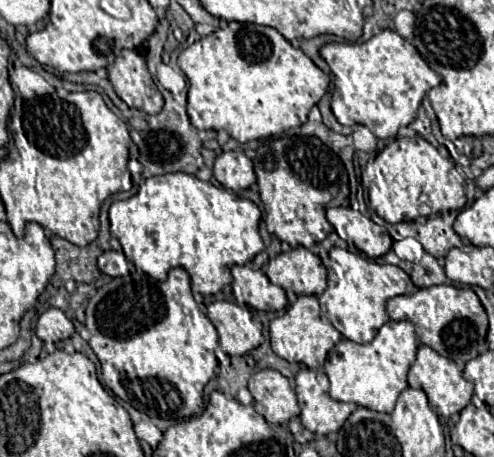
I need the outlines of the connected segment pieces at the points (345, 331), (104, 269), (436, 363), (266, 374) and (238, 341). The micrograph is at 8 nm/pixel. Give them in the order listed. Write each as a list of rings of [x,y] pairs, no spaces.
[[[342,248],[330,250],[330,270],[328,270],[328,288],[322,294],[322,304],[326,304],[326,312],[334,324],[334,328],[348,340],[358,344],[368,344],[376,332],[390,318],[386,314],[386,302],[400,294],[416,292],[418,288],[412,284],[410,276],[390,264],[378,264],[360,254],[352,254]]]
[[[121,250],[105,251],[98,258],[98,268],[102,274],[112,278],[129,275],[128,260]]]
[[[420,346],[420,348],[418,348],[416,362],[414,362],[414,366],[410,368],[410,372],[408,372],[408,384],[410,384],[412,388],[424,390],[424,394],[428,396],[430,408],[432,408],[438,416],[444,416],[444,418],[450,418],[452,414],[462,412],[462,410],[470,404],[470,398],[472,398],[472,392],[474,392],[472,384],[470,384],[468,380],[464,380],[464,376],[462,376],[462,372],[458,370],[458,366],[456,366],[452,360],[448,360],[448,358],[440,356],[438,352],[434,352],[434,350],[428,348],[428,346]]]
[[[258,370],[248,380],[248,390],[254,396],[254,406],[270,426],[284,426],[290,418],[300,414],[296,392],[278,370]]]
[[[212,302],[208,318],[216,326],[219,347],[230,357],[245,355],[264,342],[262,324],[246,306]]]

